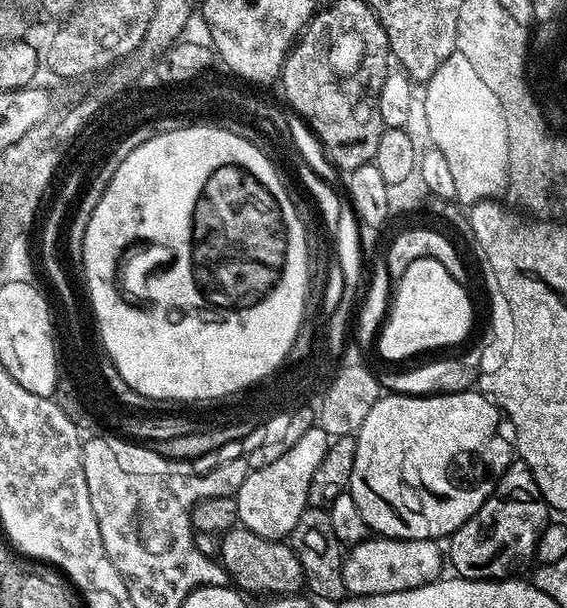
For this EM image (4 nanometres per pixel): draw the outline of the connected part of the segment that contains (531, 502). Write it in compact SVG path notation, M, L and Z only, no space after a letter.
M511 462L488 501L484 501L478 512L449 536L448 563L454 566L453 574L463 579L508 579L517 576L521 572L518 570L529 559L535 558L538 538L548 522L546 514L546 502L526 462Z

